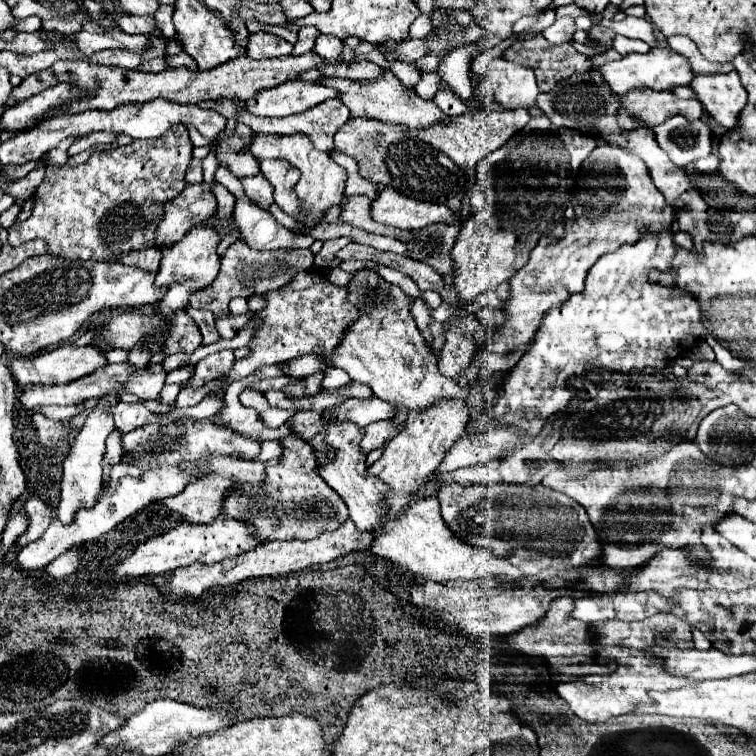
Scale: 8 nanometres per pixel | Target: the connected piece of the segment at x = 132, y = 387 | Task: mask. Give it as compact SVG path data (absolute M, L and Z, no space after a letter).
M149 365L149 371L141 371L141 375L133 375L129 379L129 387L125 387L127 393L135 393L141 399L157 399L163 385L165 385L167 371L163 365Z

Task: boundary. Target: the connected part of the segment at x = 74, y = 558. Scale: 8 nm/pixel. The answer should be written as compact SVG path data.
M69 549L65 555L57 557L53 563L47 565L47 575L55 581L63 581L67 575L75 573L79 567L79 549Z

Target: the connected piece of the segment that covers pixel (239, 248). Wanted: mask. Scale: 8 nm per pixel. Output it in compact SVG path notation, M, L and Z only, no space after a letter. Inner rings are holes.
M243 241L233 243L223 259L215 281L205 289L191 295L191 307L205 309L215 315L229 313L229 303L237 297L248 298L254 294L264 294L287 285L297 273L309 271L313 267L313 253L309 249L277 249L277 251L255 251Z

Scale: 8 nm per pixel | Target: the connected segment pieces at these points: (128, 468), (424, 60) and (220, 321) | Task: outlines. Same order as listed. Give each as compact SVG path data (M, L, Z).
M119 463L119 465L113 465L113 471L111 471L111 479L107 481L109 487L115 487L117 485L117 479L121 479L121 475L141 475L143 471L137 467L137 465L129 465L129 463Z
M443 51L443 53L439 53L439 55L425 55L425 57L421 57L419 61L417 61L417 69L419 71L437 71L437 63L439 63L439 59L443 59L447 55L447 51Z
M229 315L229 317L217 317L217 329L221 339L233 339L239 329L247 323L247 315Z

